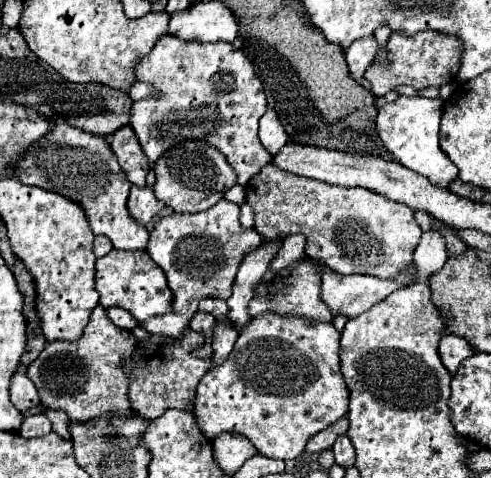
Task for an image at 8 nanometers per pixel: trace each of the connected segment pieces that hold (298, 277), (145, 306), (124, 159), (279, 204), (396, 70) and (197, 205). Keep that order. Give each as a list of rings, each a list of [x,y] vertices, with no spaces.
[[[300,263],[294,265],[286,275],[280,275],[274,283],[274,297],[272,299],[252,299],[248,304],[248,313],[252,317],[264,313],[264,311],[274,311],[280,315],[300,315],[316,321],[332,321],[330,311],[326,305],[320,301],[320,273],[310,265],[310,263]]]
[[[112,249],[108,255],[100,257],[96,261],[96,291],[100,293],[102,307],[122,307],[132,313],[136,321],[172,311],[172,291],[166,283],[166,275],[146,251]]]
[[[122,127],[112,137],[112,149],[118,157],[120,167],[126,171],[126,177],[130,183],[144,187],[146,175],[150,171],[150,163],[146,161],[146,155],[142,153],[142,147],[138,145],[138,137],[130,127]]]
[[[266,165],[246,185],[246,203],[254,209],[254,229],[262,235],[264,243],[284,239],[286,235],[302,233],[306,237],[306,255],[328,265],[340,275],[374,275],[380,279],[396,277],[406,265],[412,263],[412,253],[420,241],[422,229],[414,219],[414,209],[404,203],[390,201],[380,193],[362,187],[340,187],[324,181],[314,181],[298,175],[290,175],[274,165]]]
[[[418,31],[414,35],[392,33],[388,37],[386,53],[388,53],[386,65],[374,63],[364,73],[376,97],[386,95],[398,85],[410,85],[420,91],[426,87],[442,87],[446,83],[454,83],[462,59],[462,41],[458,41],[458,37],[450,37],[438,31]]]
[[[186,139],[166,151],[154,165],[156,183],[154,193],[176,213],[200,213],[216,205],[224,193],[238,183],[232,165],[214,149],[214,145],[202,139]]]

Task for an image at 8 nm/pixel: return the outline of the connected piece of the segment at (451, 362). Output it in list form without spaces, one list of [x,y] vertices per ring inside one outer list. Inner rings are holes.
[[[446,333],[440,343],[438,343],[438,355],[442,359],[442,365],[450,371],[450,373],[456,373],[458,365],[462,359],[474,355],[474,349],[470,347],[470,343],[464,339],[464,337],[458,337],[458,335],[452,335],[452,333]]]

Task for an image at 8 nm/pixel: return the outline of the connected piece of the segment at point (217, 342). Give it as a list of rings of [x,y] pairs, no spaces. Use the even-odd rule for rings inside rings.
[[[218,319],[214,323],[213,337],[212,337],[212,367],[220,365],[226,361],[226,357],[230,355],[232,347],[234,347],[234,341],[238,339],[238,329],[234,329],[230,325],[230,321],[226,319]]]

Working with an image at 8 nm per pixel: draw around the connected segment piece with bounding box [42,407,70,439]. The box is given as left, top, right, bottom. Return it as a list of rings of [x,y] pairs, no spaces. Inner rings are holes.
[[[42,407],[42,413],[52,421],[52,431],[58,433],[64,439],[70,439],[70,429],[68,429],[68,415],[62,409],[50,409],[50,407]]]

